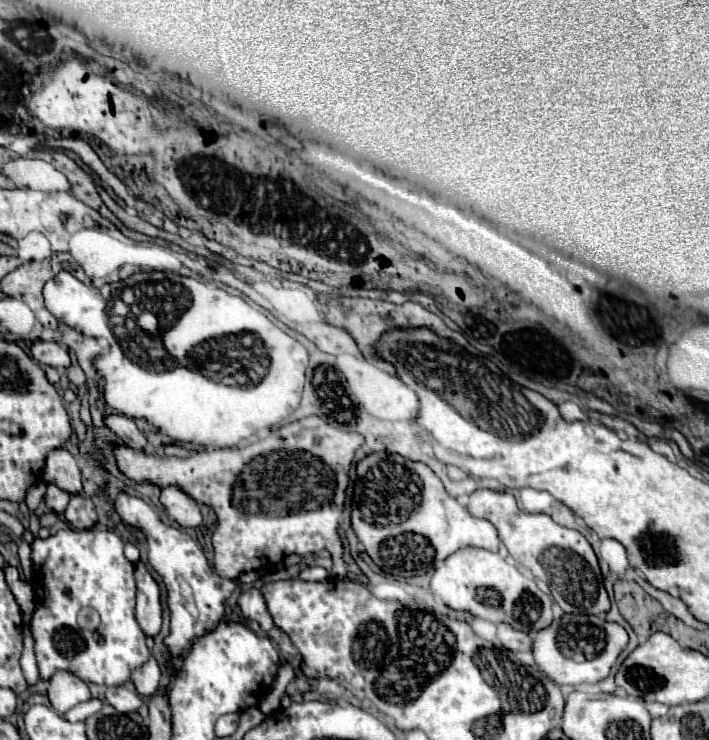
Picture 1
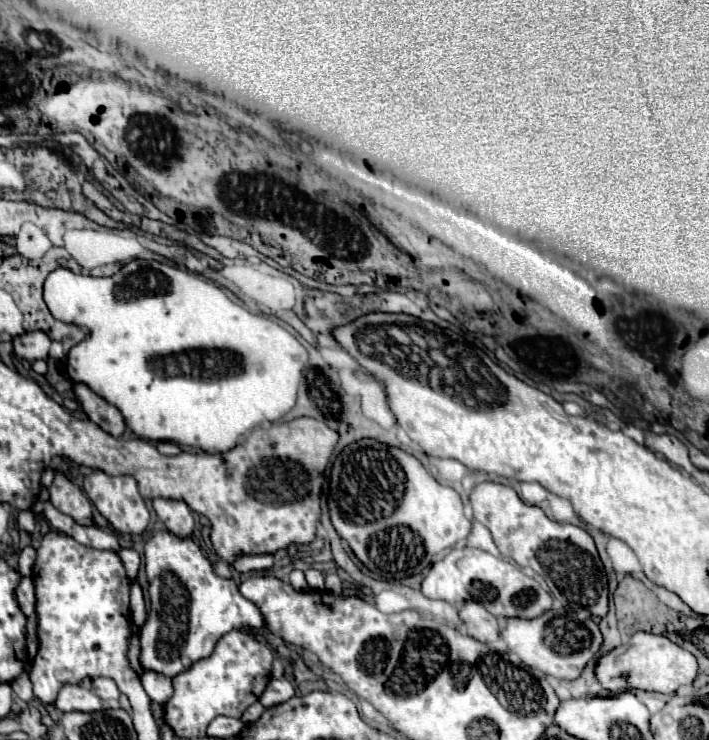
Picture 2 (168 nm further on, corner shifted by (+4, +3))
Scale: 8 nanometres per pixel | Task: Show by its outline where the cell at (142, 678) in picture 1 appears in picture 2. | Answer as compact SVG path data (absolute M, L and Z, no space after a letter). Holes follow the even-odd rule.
M151 670L141 674L141 684L143 684L147 696L151 700L159 702L159 704L165 704L171 698L171 694L173 694L173 682L171 682L171 678L167 678L163 674L155 674Z

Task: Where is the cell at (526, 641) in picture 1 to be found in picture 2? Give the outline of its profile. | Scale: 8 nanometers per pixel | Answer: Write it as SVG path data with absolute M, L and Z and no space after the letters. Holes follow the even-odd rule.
M463 602L459 606L459 618L467 626L467 632L471 638L479 642L491 642L499 637L499 622L493 614L489 614L479 602Z

